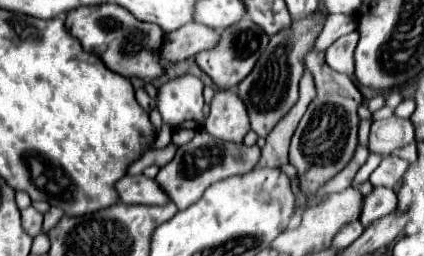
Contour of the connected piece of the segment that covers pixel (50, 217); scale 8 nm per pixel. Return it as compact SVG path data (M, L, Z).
M52 207L45 215L44 215L44 221L43 221L43 232L48 232L48 229L52 229L58 221L60 221L60 217L62 217L64 213L58 209L58 207Z

